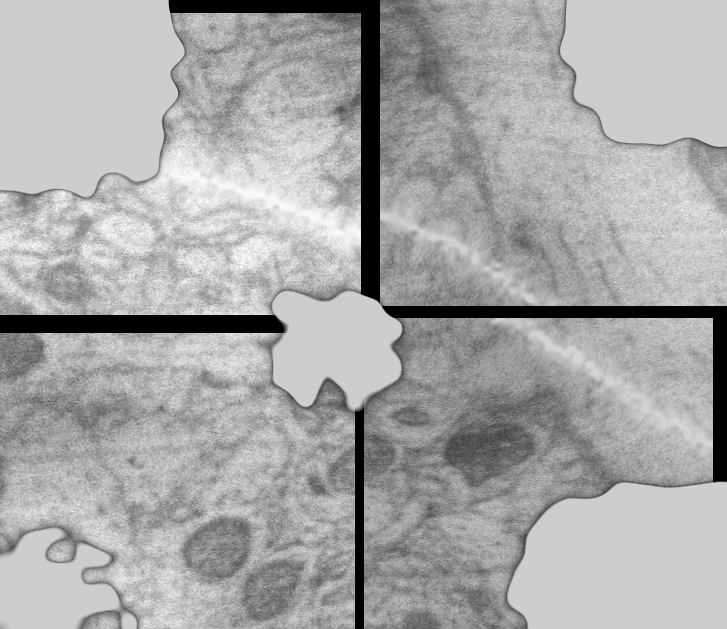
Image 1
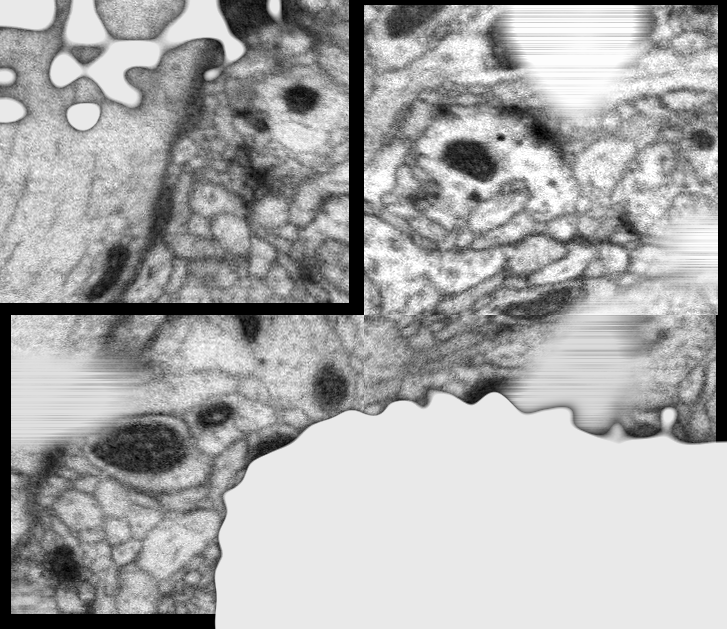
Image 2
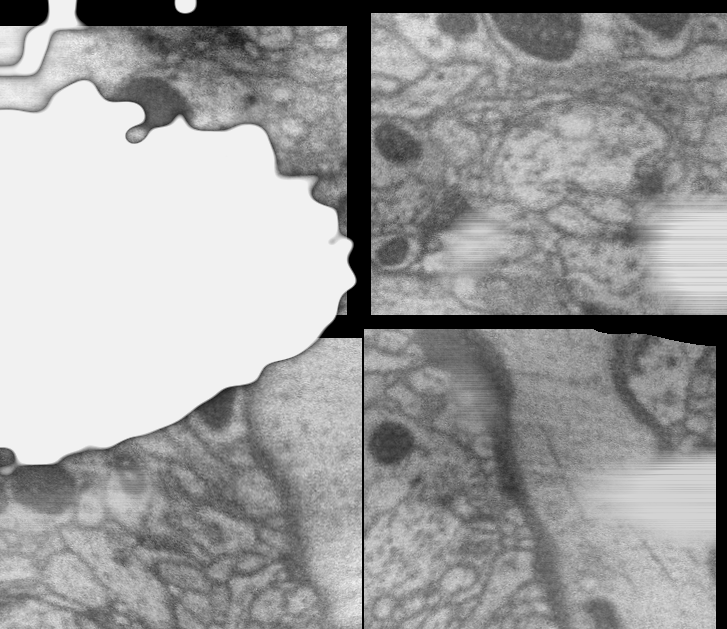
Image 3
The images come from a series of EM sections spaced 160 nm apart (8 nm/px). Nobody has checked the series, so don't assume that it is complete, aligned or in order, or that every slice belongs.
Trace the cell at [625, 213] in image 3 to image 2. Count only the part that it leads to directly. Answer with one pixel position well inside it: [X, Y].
[493, 213]

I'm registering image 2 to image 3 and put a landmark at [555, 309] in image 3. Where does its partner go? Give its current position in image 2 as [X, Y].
[492, 314]

